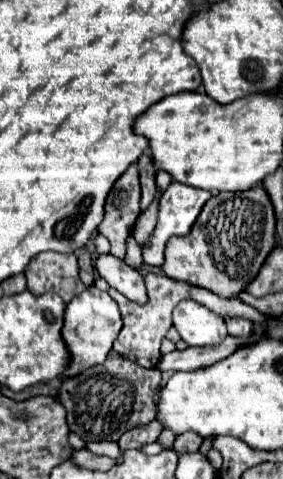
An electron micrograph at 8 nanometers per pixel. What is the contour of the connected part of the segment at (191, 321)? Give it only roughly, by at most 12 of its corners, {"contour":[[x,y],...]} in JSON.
{"contour":[[193,300],[177,304],[173,326],[189,346],[227,338],[225,320]]}

